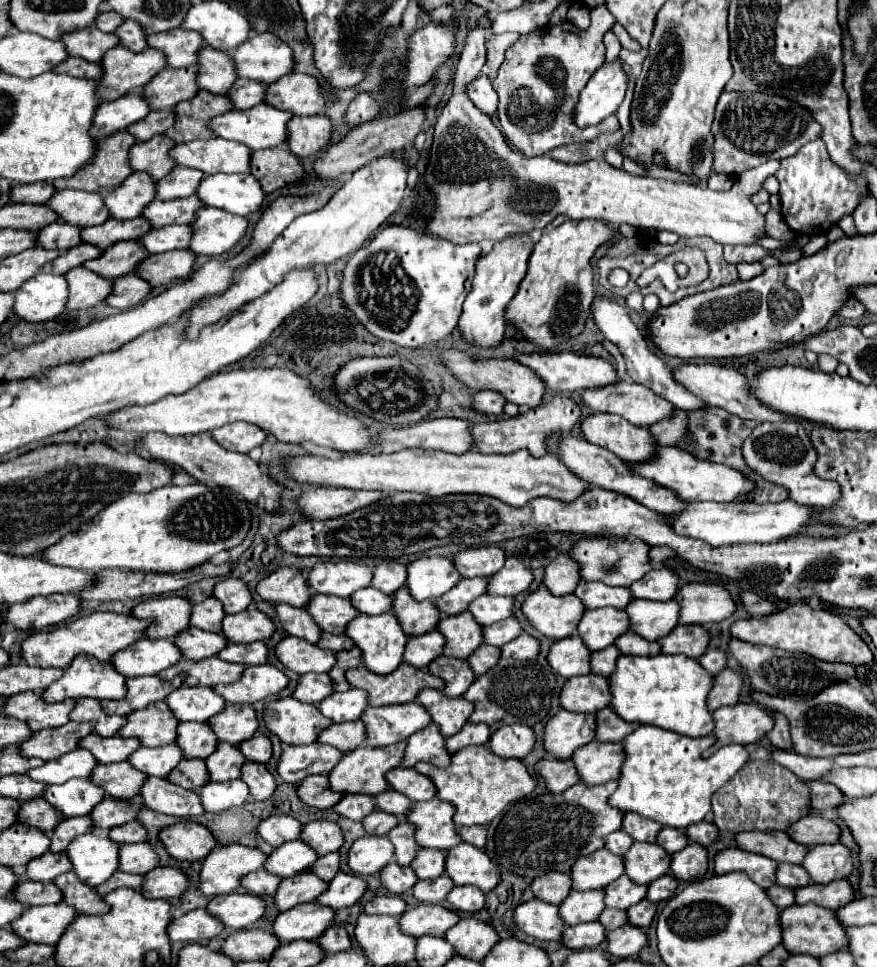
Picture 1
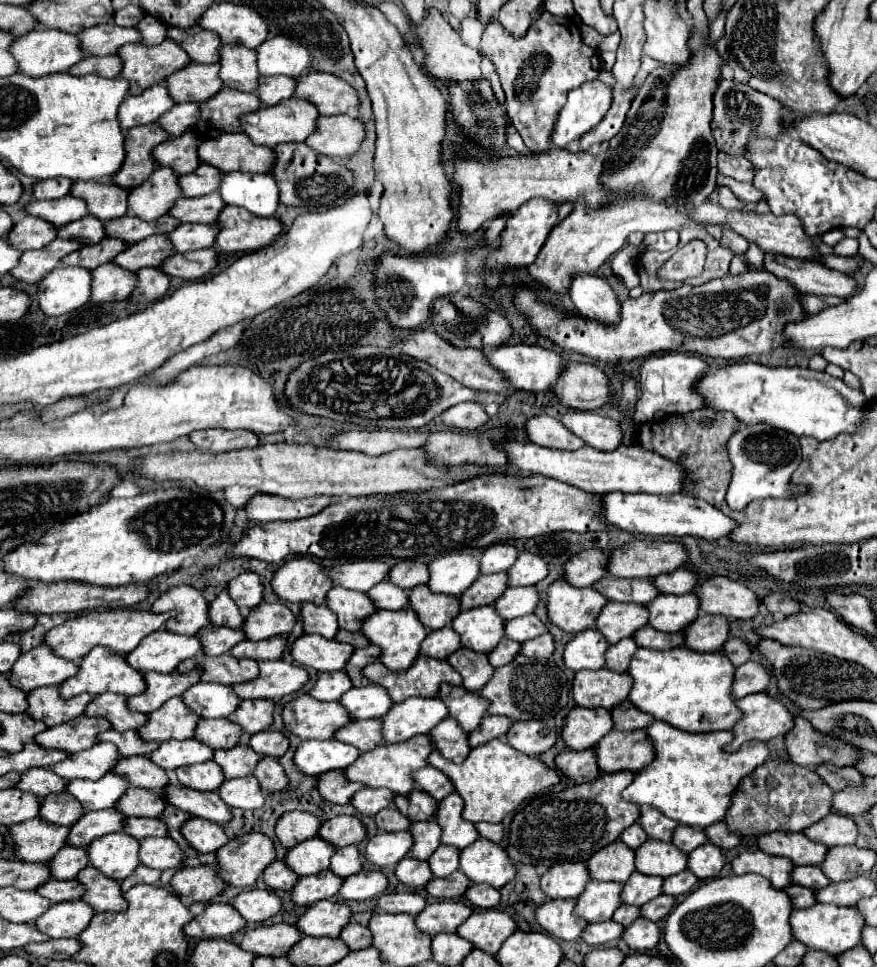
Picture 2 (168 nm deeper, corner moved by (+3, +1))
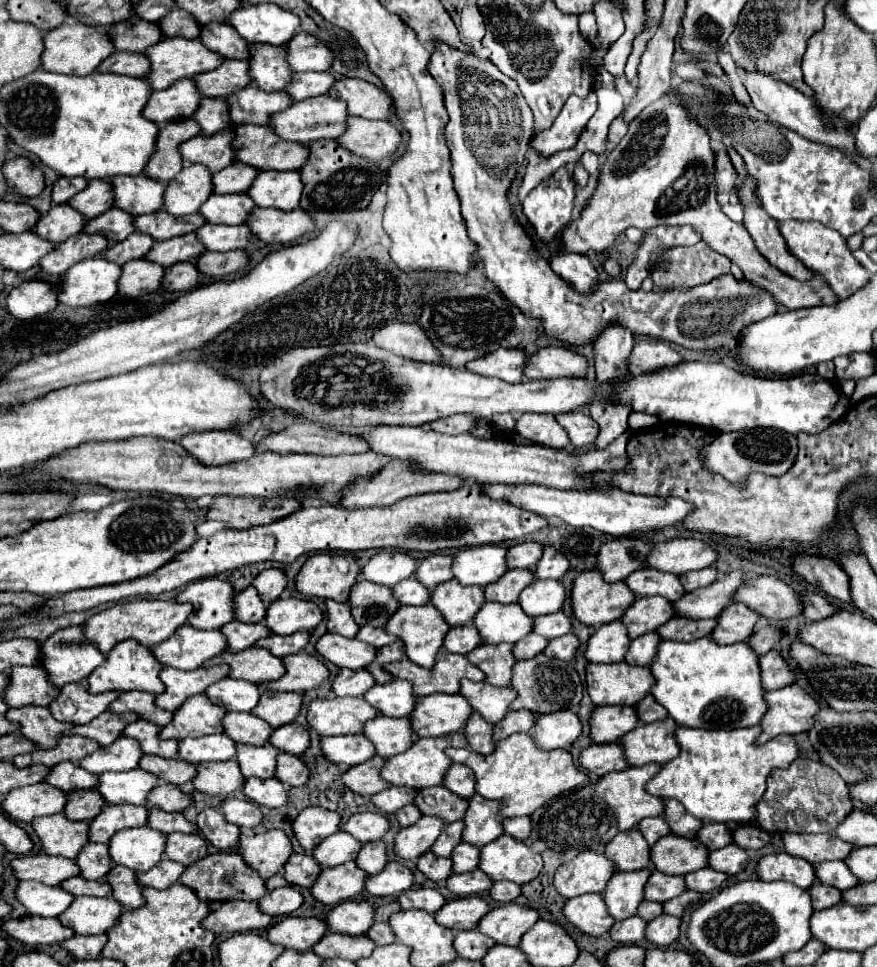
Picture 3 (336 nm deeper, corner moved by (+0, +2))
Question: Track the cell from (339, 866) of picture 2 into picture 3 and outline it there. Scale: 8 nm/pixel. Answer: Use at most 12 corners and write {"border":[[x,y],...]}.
{"border":[[384,841],[366,843],[356,859],[364,871],[380,873],[388,863]]}

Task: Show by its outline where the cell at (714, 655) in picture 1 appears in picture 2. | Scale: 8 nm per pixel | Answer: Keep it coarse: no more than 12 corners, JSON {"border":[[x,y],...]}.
{"border":[[729,638],[723,656],[733,666],[741,666],[751,658],[751,650],[739,638]]}

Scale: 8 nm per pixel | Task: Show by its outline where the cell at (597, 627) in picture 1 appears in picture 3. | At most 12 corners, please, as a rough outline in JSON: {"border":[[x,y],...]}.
{"border":[[640,597],[622,617],[630,639],[676,615],[664,597]]}

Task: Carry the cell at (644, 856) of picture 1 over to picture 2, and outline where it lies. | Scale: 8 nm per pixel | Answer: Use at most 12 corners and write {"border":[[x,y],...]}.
{"border":[[647,840],[635,850],[635,870],[673,876],[687,854],[671,842]]}

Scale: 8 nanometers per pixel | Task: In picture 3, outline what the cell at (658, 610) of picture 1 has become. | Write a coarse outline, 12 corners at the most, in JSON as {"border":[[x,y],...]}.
{"border":[[744,571],[686,593],[676,615],[718,617],[746,583]]}

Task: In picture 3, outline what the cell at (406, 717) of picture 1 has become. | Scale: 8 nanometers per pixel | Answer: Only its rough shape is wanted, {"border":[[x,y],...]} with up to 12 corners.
{"border":[[428,695],[412,711],[418,737],[464,729],[472,713],[460,695]]}

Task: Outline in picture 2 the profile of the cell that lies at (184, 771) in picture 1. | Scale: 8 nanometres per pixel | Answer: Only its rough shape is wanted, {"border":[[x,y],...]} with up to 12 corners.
{"border":[[213,760],[175,770],[179,784],[217,790],[221,768]]}

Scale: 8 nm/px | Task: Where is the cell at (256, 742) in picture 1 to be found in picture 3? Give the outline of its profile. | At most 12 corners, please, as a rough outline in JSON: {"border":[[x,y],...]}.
{"border":[[290,723],[274,729],[270,745],[302,755],[310,745],[308,729]]}

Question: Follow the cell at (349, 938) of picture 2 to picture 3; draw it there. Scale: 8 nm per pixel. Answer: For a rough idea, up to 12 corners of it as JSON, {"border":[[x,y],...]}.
{"border":[[374,923],[366,935],[376,945],[396,941],[388,923]]}

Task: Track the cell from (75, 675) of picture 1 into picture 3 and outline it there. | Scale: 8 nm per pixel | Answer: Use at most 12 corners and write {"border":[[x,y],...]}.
{"border":[[134,639],[88,677],[92,693],[160,695],[162,663]]}

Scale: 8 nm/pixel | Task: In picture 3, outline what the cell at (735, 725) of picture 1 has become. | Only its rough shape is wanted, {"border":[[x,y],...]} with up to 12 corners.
{"border":[[802,687],[768,691],[758,743],[810,731],[818,701]]}

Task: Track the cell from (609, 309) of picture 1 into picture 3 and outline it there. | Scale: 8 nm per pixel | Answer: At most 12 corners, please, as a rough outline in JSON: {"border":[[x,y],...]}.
{"border":[[558,245],[550,265],[580,293],[598,283],[594,265],[582,253]]}

